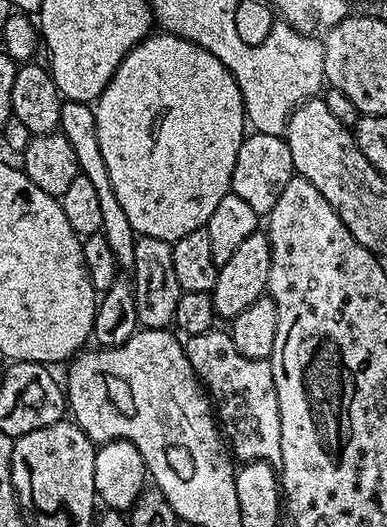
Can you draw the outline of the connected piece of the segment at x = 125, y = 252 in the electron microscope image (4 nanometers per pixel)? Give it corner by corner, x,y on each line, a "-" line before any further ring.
65,100
60,106
59,132
74,147
74,159
78,159
80,173
90,179
98,191
98,200
102,206
102,232
106,243
110,243
110,251
114,251
117,266
121,270
131,271
134,267
134,247
137,234
130,227
130,219
126,219
126,211
122,211
122,203
118,203
118,195
114,195
114,183
110,183
110,171
106,171
106,159
102,159
102,147
98,147
98,127
96,111
89,102

